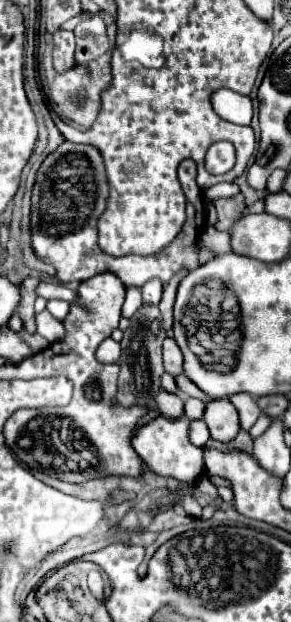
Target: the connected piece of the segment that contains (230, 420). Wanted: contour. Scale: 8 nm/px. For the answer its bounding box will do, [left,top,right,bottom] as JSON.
[203,399,239,441]

